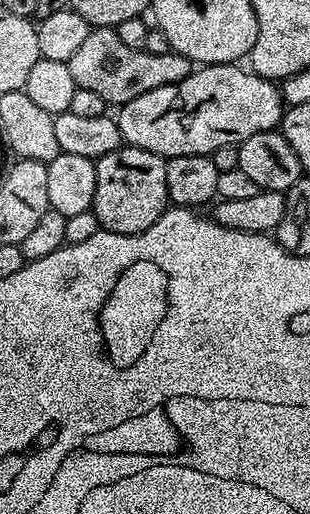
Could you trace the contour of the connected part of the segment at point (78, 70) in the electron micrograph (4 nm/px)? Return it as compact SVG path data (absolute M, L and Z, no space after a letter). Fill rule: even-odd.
M110 27L91 28L88 39L76 47L68 62L72 79L79 89L94 91L111 106L127 105L136 95L164 87L172 83L181 83L192 71L192 62L187 57L167 51L164 53L147 53L145 49L124 47L117 32Z

